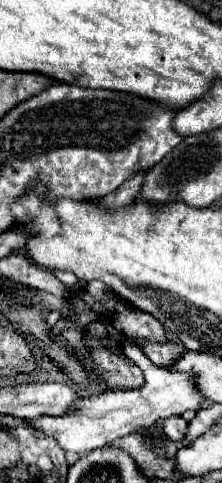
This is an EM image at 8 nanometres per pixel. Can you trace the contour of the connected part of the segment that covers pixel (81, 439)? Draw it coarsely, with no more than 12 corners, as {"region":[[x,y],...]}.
{"region":[[123,353],[145,386],[77,398],[69,414],[25,420],[85,454],[203,400],[189,374]]}

